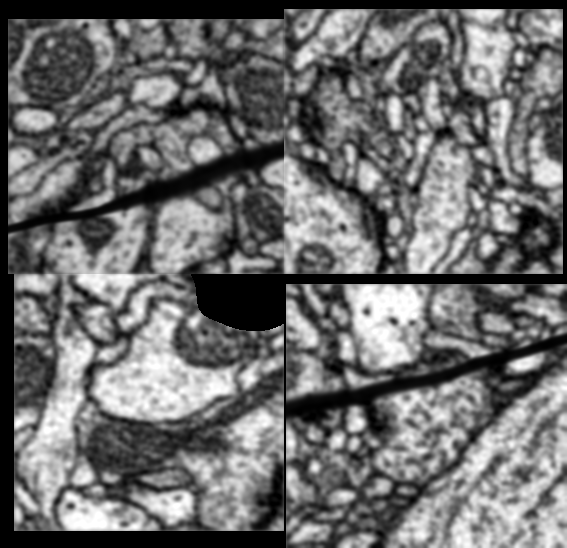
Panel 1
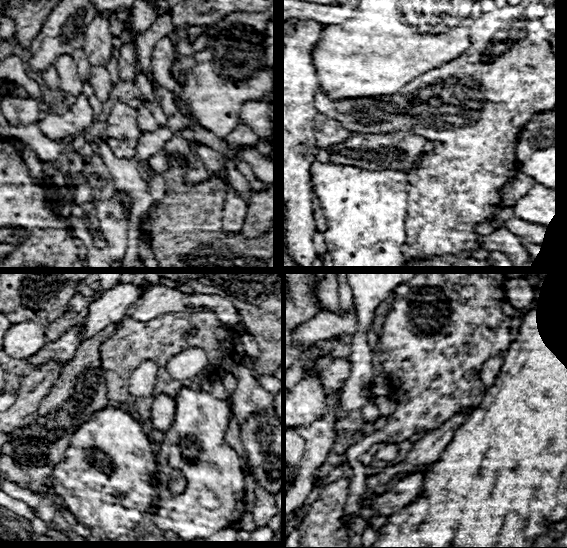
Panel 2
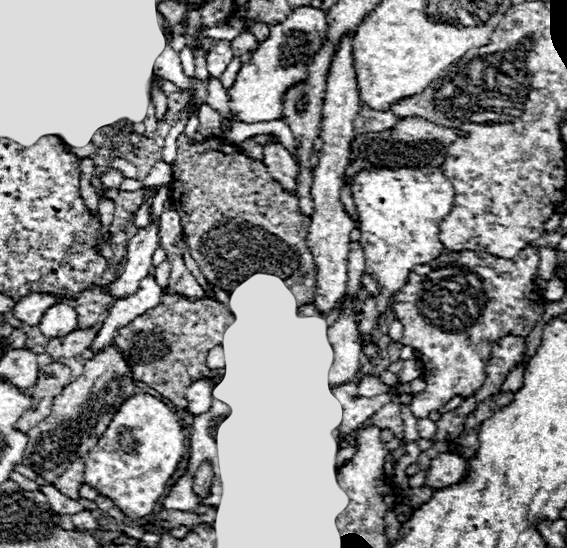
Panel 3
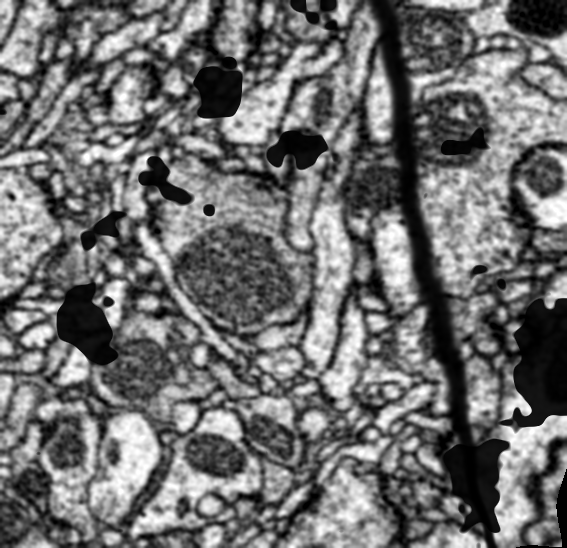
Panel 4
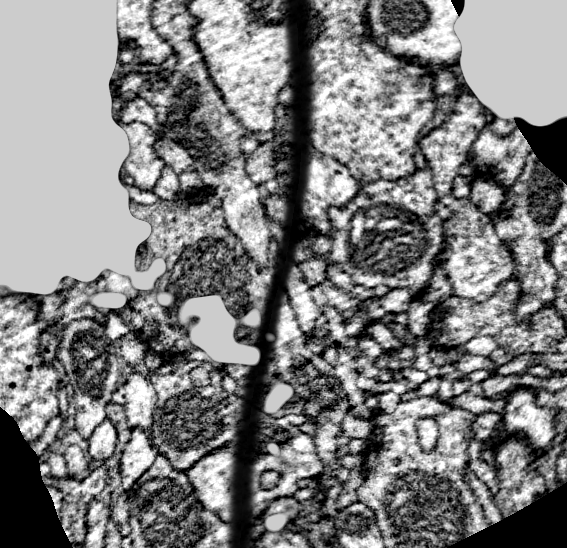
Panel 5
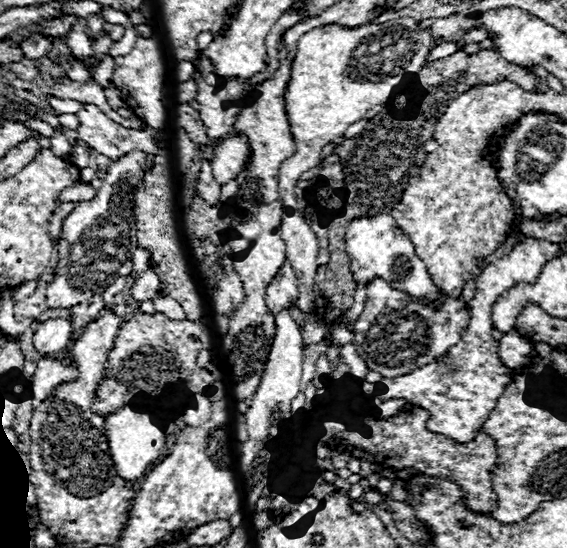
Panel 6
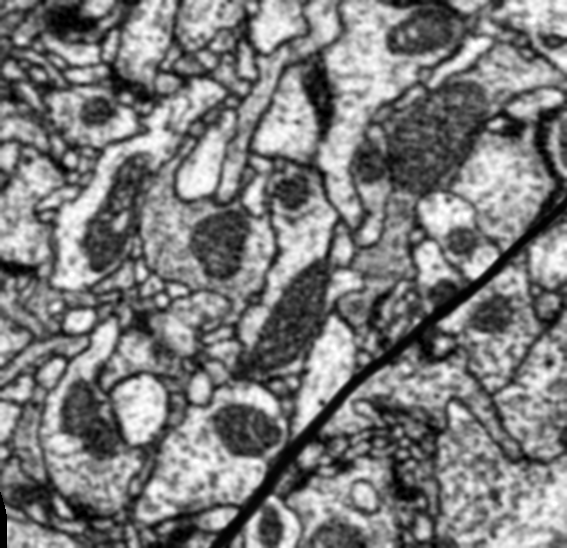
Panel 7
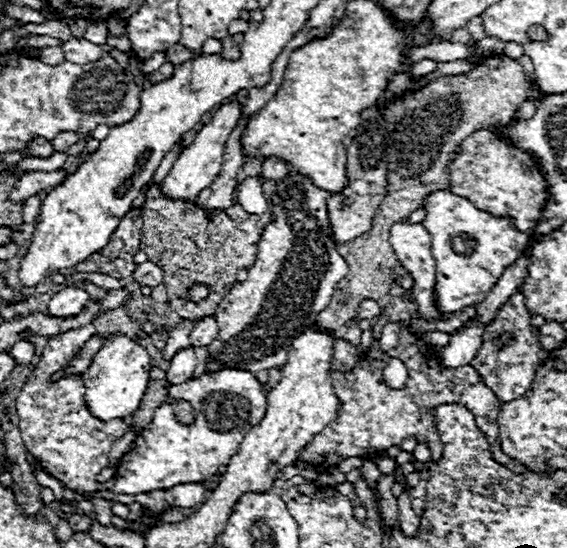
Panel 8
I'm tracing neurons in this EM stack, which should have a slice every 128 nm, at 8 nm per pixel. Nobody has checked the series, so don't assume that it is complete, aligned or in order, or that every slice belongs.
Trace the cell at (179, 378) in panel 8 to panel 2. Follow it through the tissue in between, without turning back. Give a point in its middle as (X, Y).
(163, 412)

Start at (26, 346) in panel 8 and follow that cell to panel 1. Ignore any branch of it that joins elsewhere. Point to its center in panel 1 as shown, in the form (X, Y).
(158, 91)

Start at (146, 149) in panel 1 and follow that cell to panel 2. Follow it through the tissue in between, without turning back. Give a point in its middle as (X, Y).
(143, 381)

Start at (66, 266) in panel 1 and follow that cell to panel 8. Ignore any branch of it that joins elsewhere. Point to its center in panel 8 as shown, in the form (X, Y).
(116, 383)

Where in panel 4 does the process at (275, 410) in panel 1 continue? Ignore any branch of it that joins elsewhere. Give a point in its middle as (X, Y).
(461, 226)

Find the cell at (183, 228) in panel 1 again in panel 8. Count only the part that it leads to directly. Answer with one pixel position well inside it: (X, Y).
(227, 404)

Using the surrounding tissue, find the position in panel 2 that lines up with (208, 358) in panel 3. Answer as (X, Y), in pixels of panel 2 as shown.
(168, 362)

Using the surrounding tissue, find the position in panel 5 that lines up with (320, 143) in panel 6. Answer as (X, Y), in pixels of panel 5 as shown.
(259, 108)

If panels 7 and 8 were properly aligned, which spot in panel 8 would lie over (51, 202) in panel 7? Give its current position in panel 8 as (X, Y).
(52, 177)

